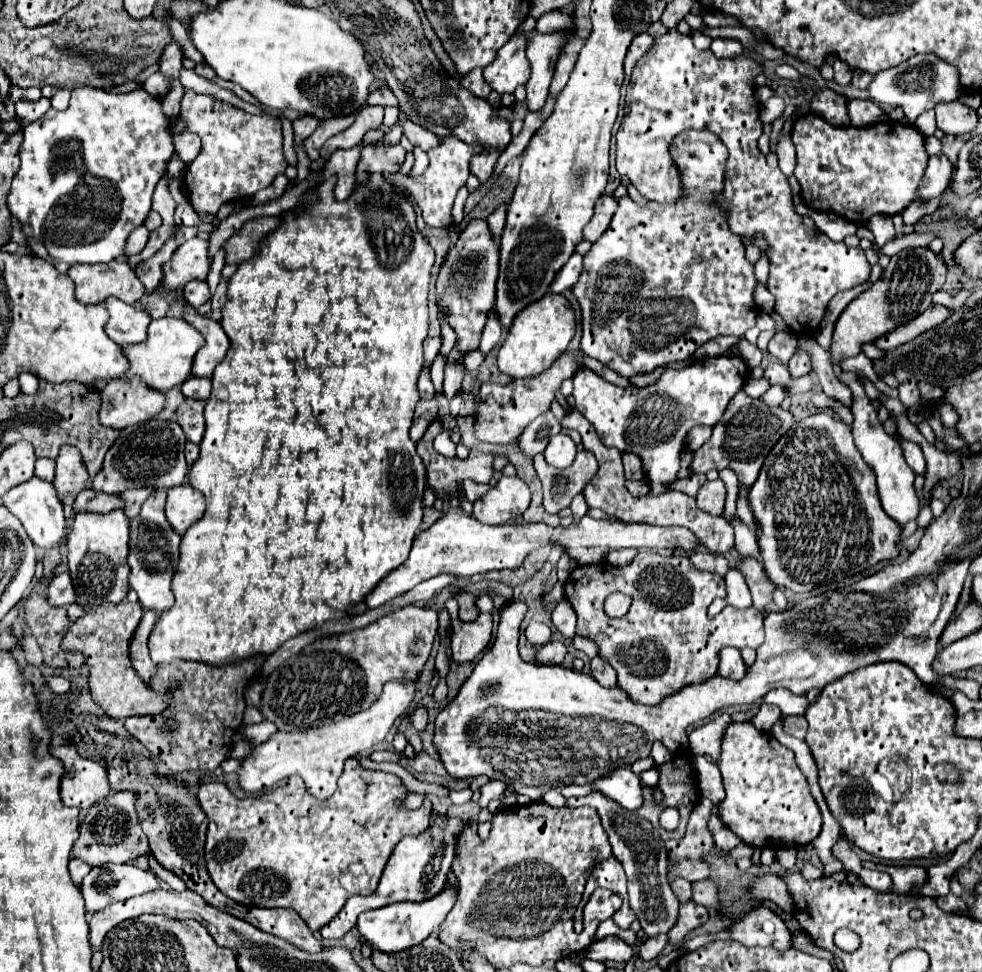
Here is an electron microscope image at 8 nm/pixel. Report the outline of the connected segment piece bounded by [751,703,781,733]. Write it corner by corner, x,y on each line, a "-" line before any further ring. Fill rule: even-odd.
763,703
761,709
757,711
757,715
751,719
751,723
753,723
755,727
759,727
759,729
763,729
763,731
767,733
767,731
771,729
771,725
779,719
779,715
781,715
781,711
779,711
775,705

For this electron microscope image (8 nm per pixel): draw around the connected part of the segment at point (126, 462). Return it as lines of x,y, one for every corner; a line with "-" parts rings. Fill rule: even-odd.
151,419
147,423
127,427
123,429
123,435
115,441
115,445
107,451
103,469
93,479
93,491
117,495
133,487
169,489
181,485
181,481
187,475
183,449
185,449
185,433
175,421

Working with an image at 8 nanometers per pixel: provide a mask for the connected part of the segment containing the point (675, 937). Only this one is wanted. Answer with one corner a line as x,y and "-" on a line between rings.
689,901
689,903
681,905
679,919
677,919
675,927
669,931
671,944
680,944
687,933
691,933
691,931
693,931
693,929
697,929
699,925
703,925
707,919
709,919
709,913
707,913
707,909
705,909
705,907
695,905
693,901

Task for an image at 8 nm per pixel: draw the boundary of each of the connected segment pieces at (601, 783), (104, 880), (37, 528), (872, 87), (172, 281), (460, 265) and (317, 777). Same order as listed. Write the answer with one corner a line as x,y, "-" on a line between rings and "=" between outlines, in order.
619,767
611,771
607,777
597,779
593,783
595,791
601,791
603,795
617,801
621,807
629,811
637,811
643,805
643,787
637,773
633,773
627,767
=
103,865
89,871
83,879
81,893
87,911
93,913
111,903
157,891
159,887
159,879
151,871
135,865
=
31,477
29,481
25,481
25,483
13,487
11,491
7,491
7,495
3,495
1,501
23,523
31,541
37,547
41,547
43,551
57,549
65,541
67,527
65,527
65,517
63,517
63,503
55,495
55,489
53,489
51,483
45,483
37,477
=
915,55
907,59
901,65
889,67
885,71
879,71
873,81
867,87
871,99
877,105
893,105
901,107
905,111
905,117
909,121
915,121
923,111
933,109
937,103
947,103
955,101
957,97
963,95
963,87
959,87
959,73
953,65
945,63
937,55
=
195,237
185,241
169,263
163,265
163,283
167,289
183,287
191,279
207,279
211,269
209,243
=
471,221
463,227
457,245
447,253
437,277
437,303
459,337
461,353
479,345
487,311
495,305
495,281
499,271
499,243
491,237
485,221
=
389,681
383,687
383,695
361,713
355,713
347,717
345,721
309,729
303,733
287,733
277,731
271,735
269,741
257,745
253,753
241,763
237,769
237,783
247,793
261,793
265,789
275,787
281,779
287,779
291,775
301,775
305,781
305,787
311,795
317,799
327,799
337,789
337,779
341,775
343,763
349,757
371,753
389,733
393,723
407,711
407,707
413,701
415,683
397,683

